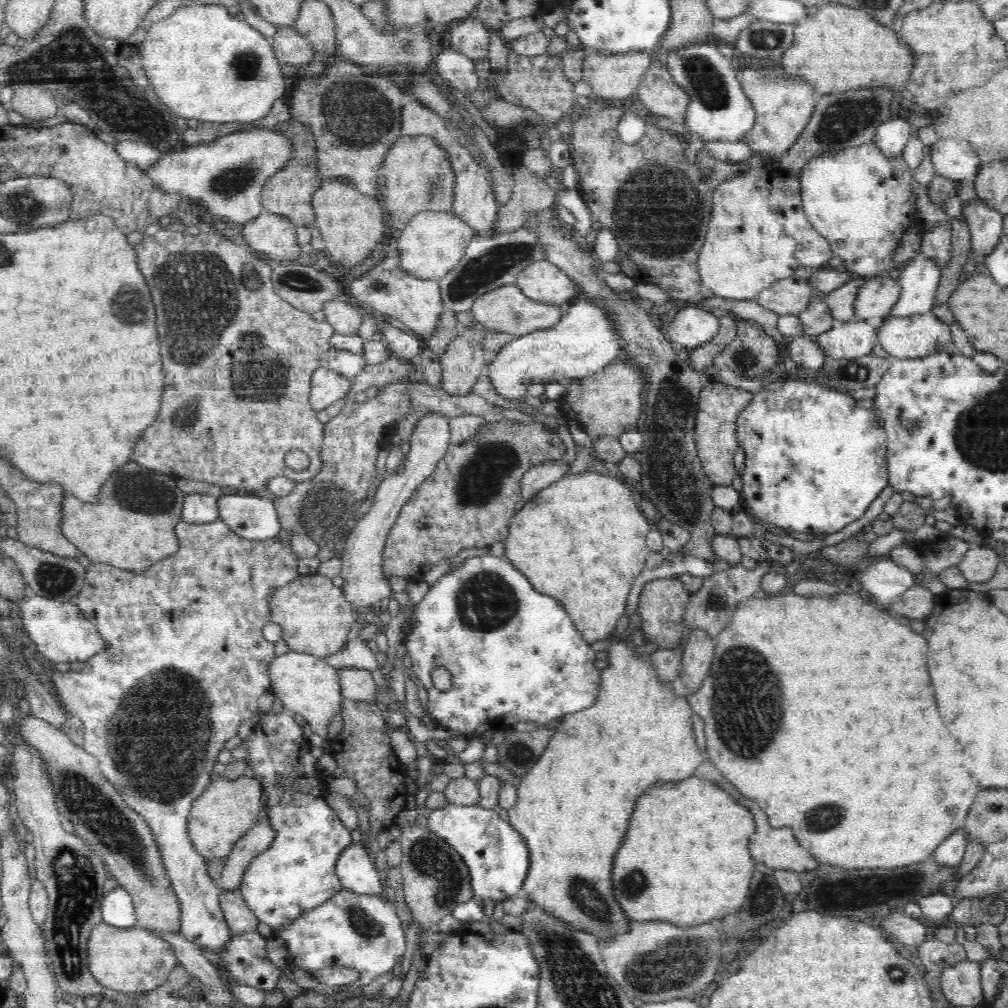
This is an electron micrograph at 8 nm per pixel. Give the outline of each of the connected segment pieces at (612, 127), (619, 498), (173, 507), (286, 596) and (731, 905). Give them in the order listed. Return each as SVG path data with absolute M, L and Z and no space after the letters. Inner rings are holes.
M604 108L591 116L582 116L574 123L573 136L569 141L572 164L576 165L580 177L580 186L576 189L590 209L591 227L596 234L604 227L610 229L618 243L615 262L620 265L621 273L637 283L655 284L667 291L671 298L684 302L702 302L712 298L715 294L702 283L697 262L711 222L713 190L726 179L738 176L743 166L715 159L702 150L696 155L696 164L690 164L678 138L670 134L666 136L666 130L658 128L654 122L652 126L648 124L641 144L626 145L617 134L620 120L622 110L618 108ZM705 168L711 168L709 175L702 174Z
M588 473L564 476L559 482L540 490L532 503L526 504L513 516L509 536L504 541L504 558L520 572L524 572L524 576L530 578L538 592L558 598L559 603L572 617L576 629L588 643L603 640L612 633L618 618L626 611L627 597L634 579L645 568L646 555L650 551L646 546L646 536L651 529L648 520L638 509L638 504L634 502L635 497L636 491L631 485L615 474L602 476L599 473Z
M128 462L124 468L112 474L108 482L104 482L104 488L100 490L100 500L96 504L83 502L66 492L62 503L61 532L93 563L108 563L126 571L142 573L155 562L177 552L179 544L174 528L182 521L181 513L185 495L180 488L176 488L177 480L174 478L164 474L154 474L152 470L142 466L136 466L138 474L132 474L134 466L136 464Z
M298 575L291 583L274 589L270 596L269 621L278 624L282 630L281 639L290 651L303 652L312 656L332 656L344 648L344 641L352 624L356 622L356 613L348 603L342 588L335 586L332 579L320 575Z
M692 775L684 780L676 781L674 784L670 784L670 781L668 781L648 788L648 792L644 792L644 796L640 796L640 800L636 802L636 808L634 808L634 814L632 814L632 820L630 820L630 828L628 828L628 836L624 836L624 840L618 846L614 856L616 858L616 862L614 862L614 878L612 878L612 882L614 882L614 899L618 900L618 904L622 904L620 907L624 908L628 919L632 921L660 920L680 925L680 927L702 924L712 918L721 919L727 914L736 912L744 904L744 900L748 896L748 886L750 886L755 872L754 865L756 862L748 851L748 839L752 836L755 828L754 815L746 807L742 807L738 801L734 800L732 795L728 794L724 789L720 789L713 781Z

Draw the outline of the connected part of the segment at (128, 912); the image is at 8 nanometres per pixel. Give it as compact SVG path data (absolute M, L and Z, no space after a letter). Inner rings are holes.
M119 886L104 895L100 910L104 923L118 928L136 926L136 911L133 898L124 887Z

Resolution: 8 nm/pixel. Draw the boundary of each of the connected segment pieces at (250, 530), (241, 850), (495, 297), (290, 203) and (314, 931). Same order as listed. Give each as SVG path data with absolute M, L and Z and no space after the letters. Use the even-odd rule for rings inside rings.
M228 494L218 499L218 518L241 538L266 540L278 537L281 525L272 500L244 494Z
M262 815L258 822L236 841L234 848L224 860L224 868L217 882L221 890L238 889L252 860L267 851L274 838L276 833L270 826L269 818Z
M512 283L482 294L472 304L469 313L474 320L484 325L485 330L490 329L521 337L529 332L554 326L564 316L565 308L566 304L536 302L524 295L516 283Z
M292 119L274 126L274 130L292 139L292 156L284 168L280 168L276 174L268 178L261 194L261 203L264 212L284 215L296 226L313 226L316 220L312 208L312 196L324 178L318 172L318 155L316 155L316 141L313 138L311 128Z
M342 888L338 894L334 894L324 904L298 916L288 928L280 928L274 932L274 936L284 940L289 953L289 964L294 964L299 969L306 971L312 979L314 974L322 968L340 966L355 969L359 973L359 980L350 986L353 990L371 984L379 976L389 971L399 969L400 959L406 951L404 932L405 928L395 905L388 902L381 894L362 895Z

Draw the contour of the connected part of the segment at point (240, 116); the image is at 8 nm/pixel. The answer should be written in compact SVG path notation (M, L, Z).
M191 2L184 7L178 8L171 16L164 18L162 22L158 22L152 26L142 42L142 66L150 81L150 86L153 88L156 96L177 118L182 118L184 120L196 119L199 122L252 123L267 116L272 105L279 98L283 97L286 86L288 86L285 82L285 76L282 74L282 64L278 61L278 58L273 52L271 40L262 36L258 30L255 30L250 24L247 24L241 16L232 16L232 14L229 14L227 8L220 4L204 5Z

